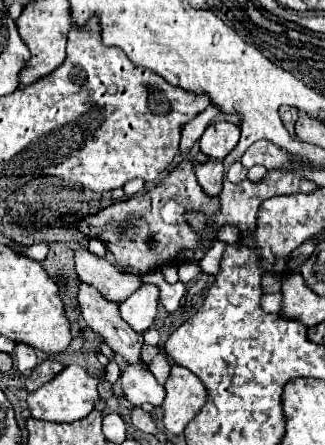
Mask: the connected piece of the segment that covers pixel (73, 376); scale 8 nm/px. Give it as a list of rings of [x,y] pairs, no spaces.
[[[77,364],[67,366],[51,382],[41,386],[37,392],[29,394],[27,404],[29,404],[31,416],[39,420],[51,420],[51,422],[75,422],[79,418],[85,418],[95,408],[95,402],[99,402],[97,384],[99,380],[89,376],[81,366]]]

